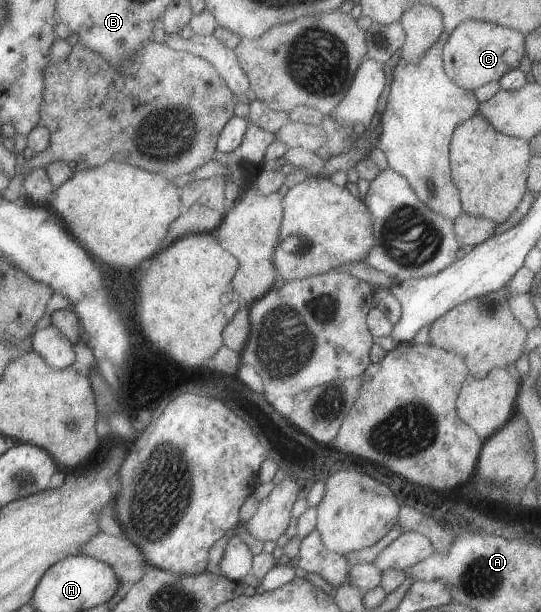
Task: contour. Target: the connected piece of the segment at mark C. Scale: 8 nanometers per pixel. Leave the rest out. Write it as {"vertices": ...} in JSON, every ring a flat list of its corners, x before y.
{"vertices":[[464,20,443,44,443,67,462,88,476,90,488,81,499,81,507,72,518,69,525,55,525,38,520,31,493,22]]}

